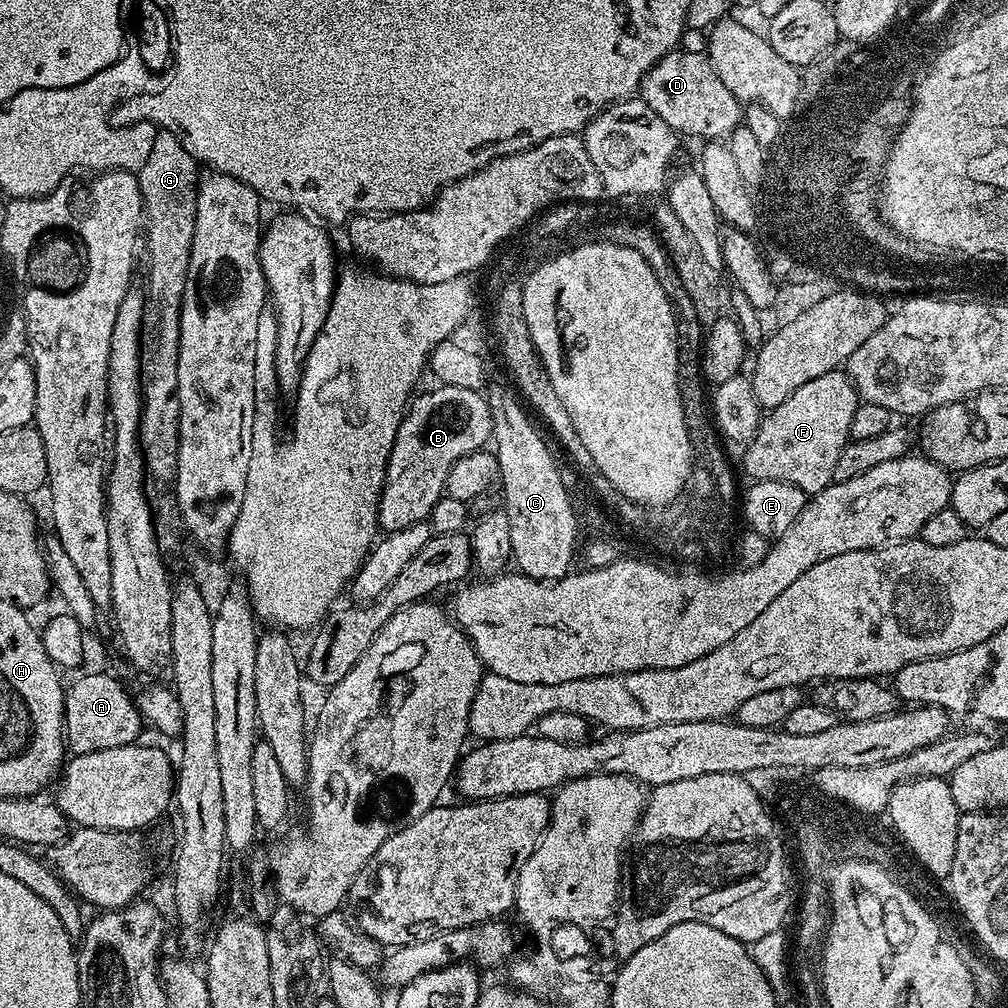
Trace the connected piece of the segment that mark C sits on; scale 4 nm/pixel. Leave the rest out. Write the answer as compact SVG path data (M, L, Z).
M507 383L496 384L486 392L488 408L492 411L492 427L494 429L494 453L500 464L499 483L504 484L503 507L508 513L510 522L510 546L512 547L512 560L517 564L523 575L541 582L555 582L569 575L572 559L577 559L575 512L571 506L569 485L564 485L564 476L552 457L546 441L540 437L538 429L532 425L533 417L526 411L525 405L518 399L517 393Z

